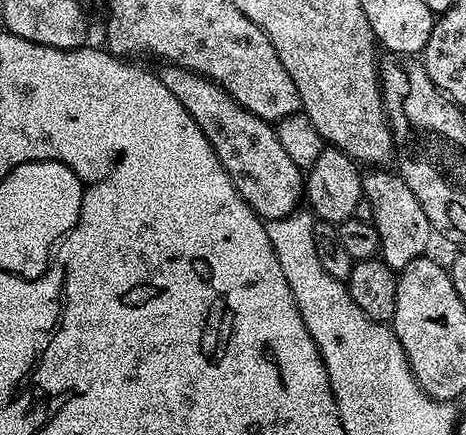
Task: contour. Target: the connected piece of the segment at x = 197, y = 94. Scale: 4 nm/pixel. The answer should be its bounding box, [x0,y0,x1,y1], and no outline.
[158,65,306,221]

